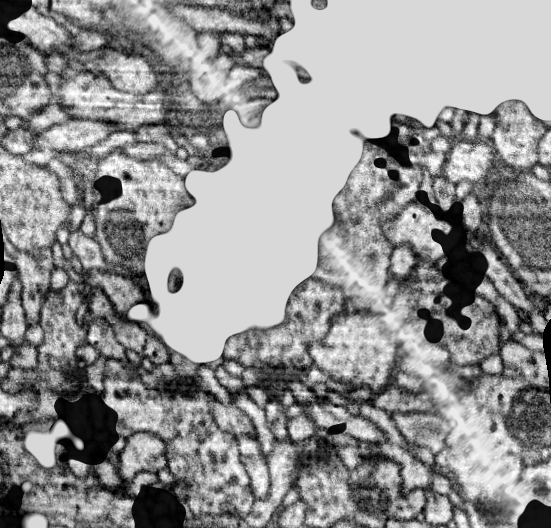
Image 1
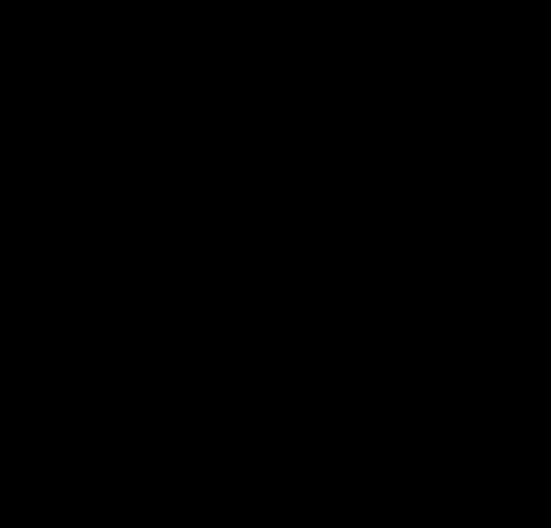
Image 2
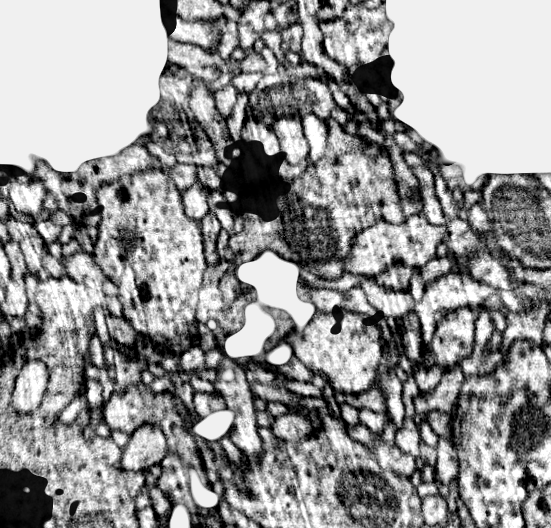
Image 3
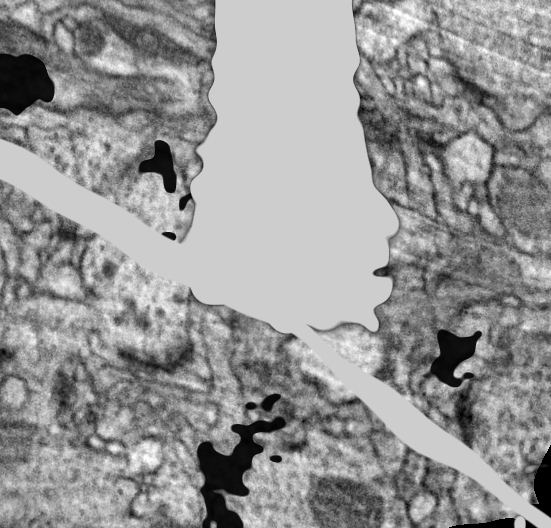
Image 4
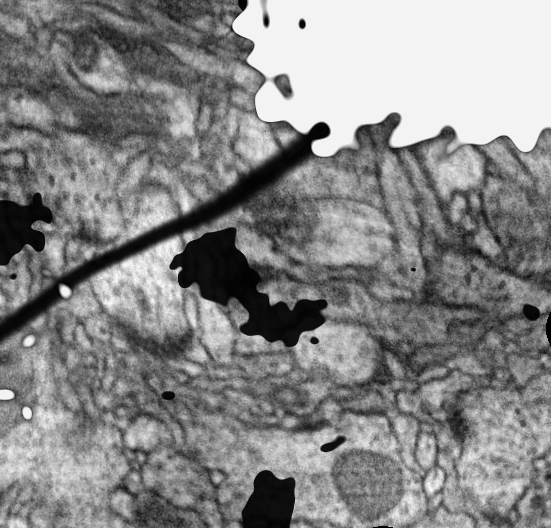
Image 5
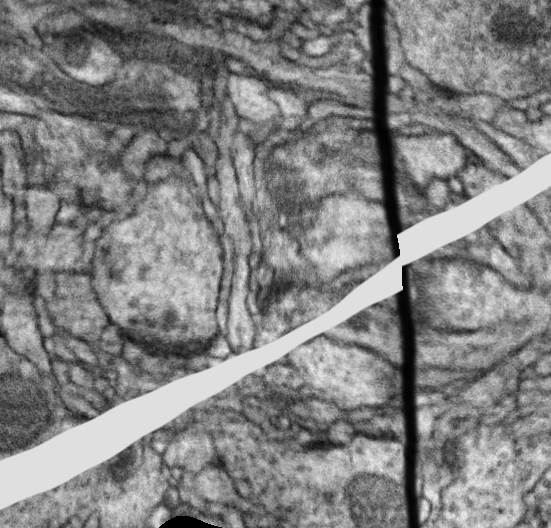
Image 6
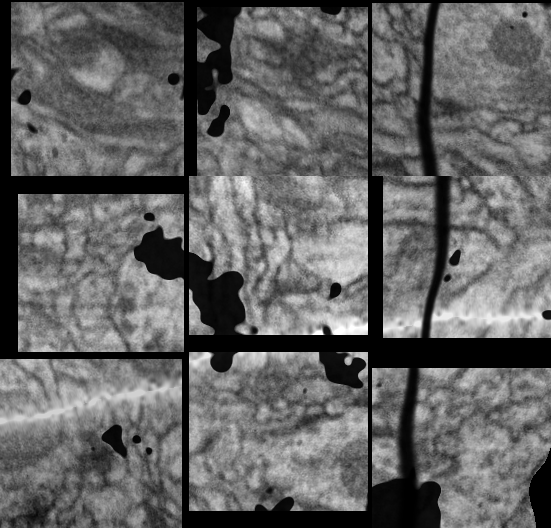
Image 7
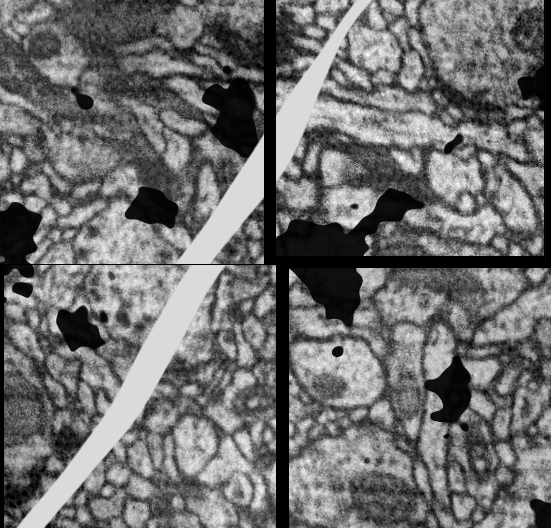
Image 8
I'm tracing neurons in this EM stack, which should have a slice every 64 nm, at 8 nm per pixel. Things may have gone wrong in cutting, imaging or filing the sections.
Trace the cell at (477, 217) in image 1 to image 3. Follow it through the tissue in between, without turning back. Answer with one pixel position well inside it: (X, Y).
(478, 217)

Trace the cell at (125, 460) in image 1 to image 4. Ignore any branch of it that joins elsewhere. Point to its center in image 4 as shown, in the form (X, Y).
(147, 456)

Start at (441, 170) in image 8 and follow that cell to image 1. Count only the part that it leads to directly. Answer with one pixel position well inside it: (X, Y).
(471, 161)

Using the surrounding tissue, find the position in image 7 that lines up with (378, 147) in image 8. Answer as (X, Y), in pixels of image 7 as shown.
(388, 156)

